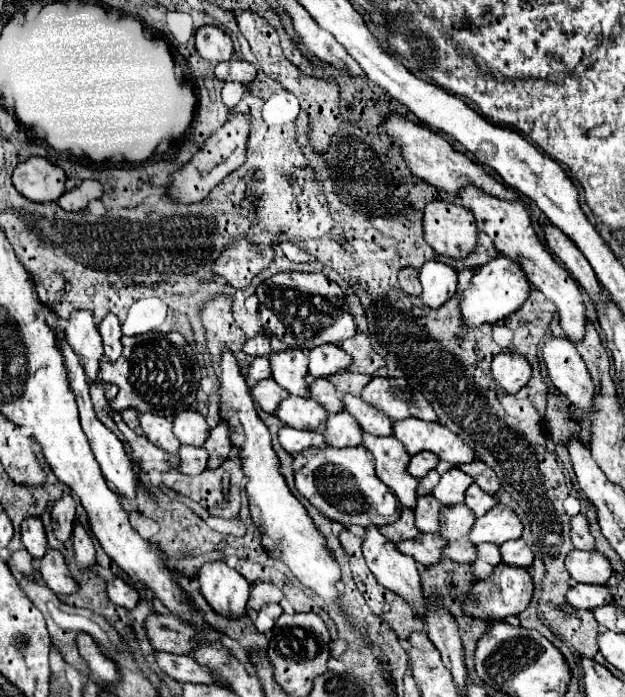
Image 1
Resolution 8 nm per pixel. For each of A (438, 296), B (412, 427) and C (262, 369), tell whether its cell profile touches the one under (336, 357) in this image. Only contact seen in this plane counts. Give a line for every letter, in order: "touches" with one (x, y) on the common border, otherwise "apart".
A: apart
B: apart
C: apart

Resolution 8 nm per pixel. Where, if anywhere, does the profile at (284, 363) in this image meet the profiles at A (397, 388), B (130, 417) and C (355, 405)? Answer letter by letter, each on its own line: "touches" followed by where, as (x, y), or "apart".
A: apart
B: apart
C: apart

